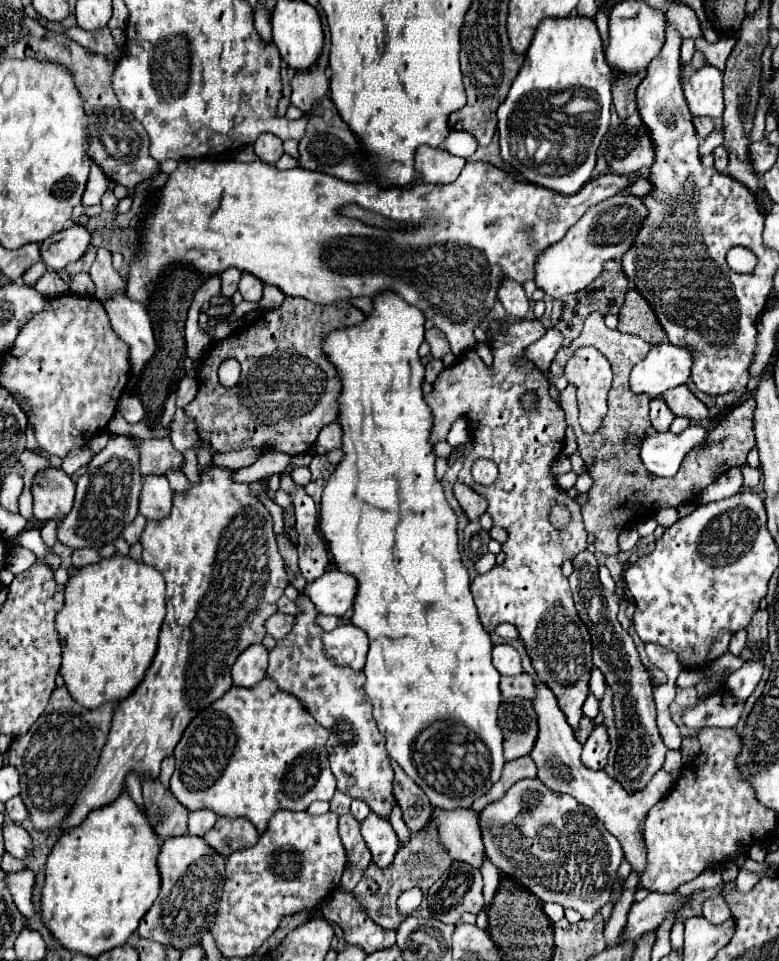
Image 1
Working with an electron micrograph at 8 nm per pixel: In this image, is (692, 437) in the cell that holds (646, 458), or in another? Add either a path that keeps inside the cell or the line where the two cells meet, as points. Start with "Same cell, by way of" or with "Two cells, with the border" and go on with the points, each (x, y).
Same cell, by way of (669, 450)

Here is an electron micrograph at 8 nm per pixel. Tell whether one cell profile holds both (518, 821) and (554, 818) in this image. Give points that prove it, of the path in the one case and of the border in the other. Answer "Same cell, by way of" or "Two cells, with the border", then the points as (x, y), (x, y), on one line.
Same cell, by way of (536, 823)

